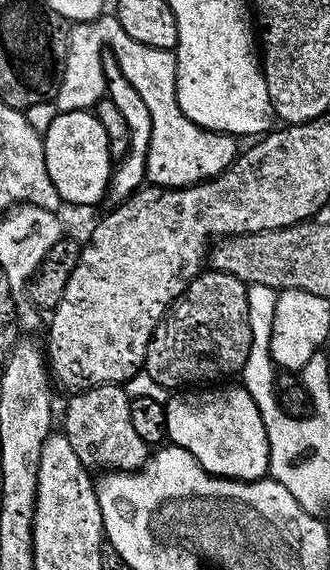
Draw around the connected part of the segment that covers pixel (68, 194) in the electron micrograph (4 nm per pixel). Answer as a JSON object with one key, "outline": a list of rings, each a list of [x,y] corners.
{"outline":[[[91,109],[62,111],[53,113],[48,127],[43,127],[44,155],[46,156],[46,172],[50,172],[50,180],[54,188],[58,188],[61,203],[72,206],[92,206],[95,202],[105,201],[109,193],[109,182],[114,169],[114,151],[108,145],[108,127],[99,122]]]}

